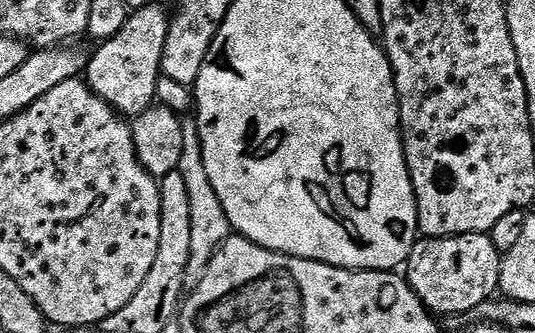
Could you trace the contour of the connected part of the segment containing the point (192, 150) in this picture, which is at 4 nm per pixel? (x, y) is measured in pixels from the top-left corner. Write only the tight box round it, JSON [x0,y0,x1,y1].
[179,121,233,284]

